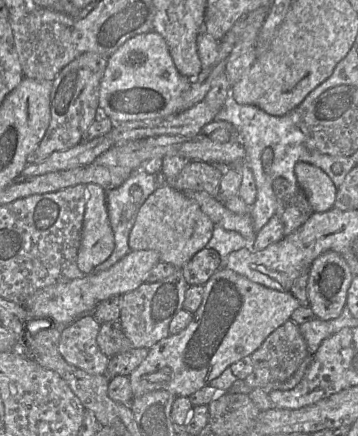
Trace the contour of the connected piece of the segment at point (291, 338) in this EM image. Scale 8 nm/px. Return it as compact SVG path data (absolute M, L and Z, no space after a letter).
M287 320L274 330L251 356L254 368L270 370L272 382L287 380L309 355L299 325Z

